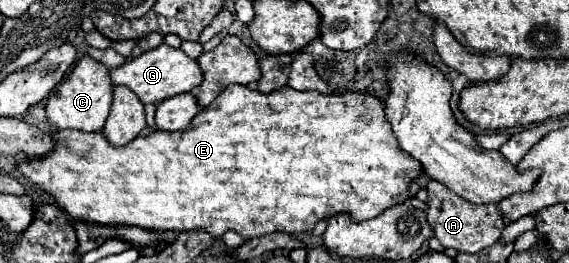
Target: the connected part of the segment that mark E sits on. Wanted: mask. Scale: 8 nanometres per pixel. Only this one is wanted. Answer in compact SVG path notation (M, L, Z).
M231 85L227 87L209 107L201 109L193 121L187 125L185 131L177 131L177 133L163 133L163 131L153 131L145 137L137 137L131 143L123 145L123 147L113 147L111 143L107 143L107 139L103 137L103 133L81 133L81 131L57 131L53 133L53 139L57 141L57 147L41 157L41 159L29 159L29 163L21 163L19 171L29 177L33 183L37 183L39 187L43 187L45 191L49 191L57 203L61 205L61 209L65 209L73 219L79 221L87 221L87 223L99 223L99 225L135 225L141 229L155 229L155 231L207 231L213 237L221 237L223 233L227 233L229 229L241 233L245 239L253 239L253 237L261 237L267 233L303 233L303 231L311 231L315 227L317 221L321 219L329 219L333 215L349 215L353 221L365 221L365 219L373 219L377 215L381 215L385 209L403 203L405 199L411 197L411 193L407 191L409 183L413 183L415 179L421 177L423 167L409 157L397 143L397 139L393 137L391 127L387 125L387 117L385 117L385 101L369 95L369 93L331 93L331 95L323 95L319 91L295 91L291 87L283 87L279 91L273 91L269 95L263 95L259 91L251 91L245 85Z

